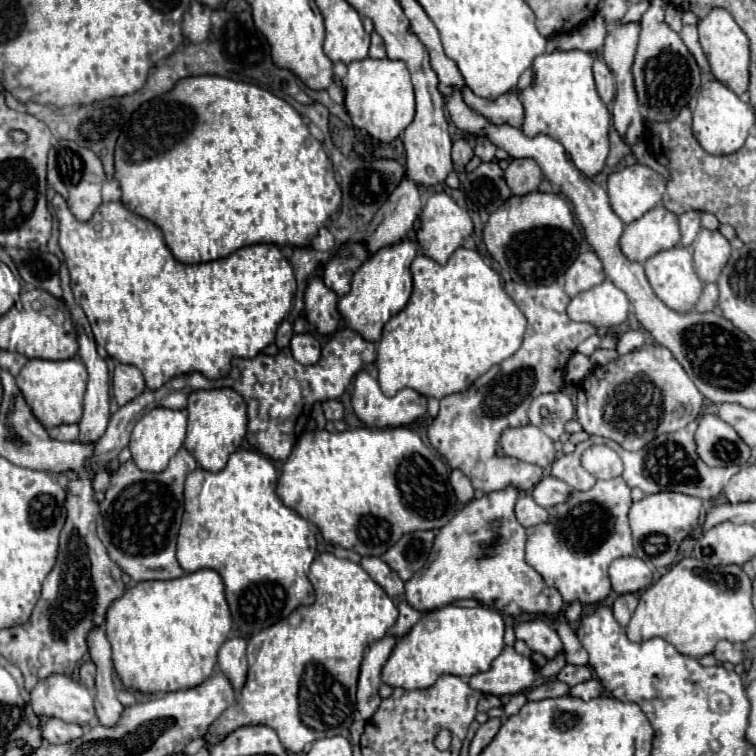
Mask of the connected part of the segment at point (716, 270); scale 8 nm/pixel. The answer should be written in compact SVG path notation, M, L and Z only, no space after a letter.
M703 229L693 243L693 257L699 279L703 283L717 281L729 255L731 255L729 241L721 233Z

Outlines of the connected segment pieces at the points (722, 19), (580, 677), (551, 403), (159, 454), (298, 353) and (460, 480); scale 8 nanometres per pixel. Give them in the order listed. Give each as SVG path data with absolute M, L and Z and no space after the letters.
M713 9L707 17L701 19L699 43L707 55L713 77L725 83L737 95L745 93L749 87L749 39L725 9Z
M565 665L565 667L559 671L557 679L573 687L573 685L579 685L579 683L583 683L583 681L589 681L589 679L591 679L591 669L589 669L589 667Z
M561 391L539 395L529 407L531 425L545 431L553 441L559 441L563 425L573 417L575 417L575 407L571 399Z
M155 407L149 413L145 413L137 421L137 425L131 433L131 443L129 443L135 465L143 471L153 471L153 473L163 471L167 467L169 459L183 447L185 431L187 431L187 415L183 411Z
M295 335L291 339L291 351L303 365L313 365L321 357L321 345L313 335Z
M455 469L451 473L451 485L453 485L453 491L455 491L455 495L461 503L467 503L467 501L473 499L473 485L461 471Z

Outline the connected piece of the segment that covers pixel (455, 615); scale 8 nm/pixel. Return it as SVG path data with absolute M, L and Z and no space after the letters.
M445 605L439 611L423 615L415 623L415 627L395 643L381 671L381 679L391 687L427 689L441 675L471 677L475 673L487 671L493 659L505 647L503 631L505 631L503 617L495 609L489 607L465 609L457 605Z

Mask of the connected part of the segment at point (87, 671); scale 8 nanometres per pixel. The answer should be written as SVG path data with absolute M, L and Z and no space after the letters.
M85 661L79 669L79 679L81 683L93 691L93 685L95 685L95 665L91 661Z

